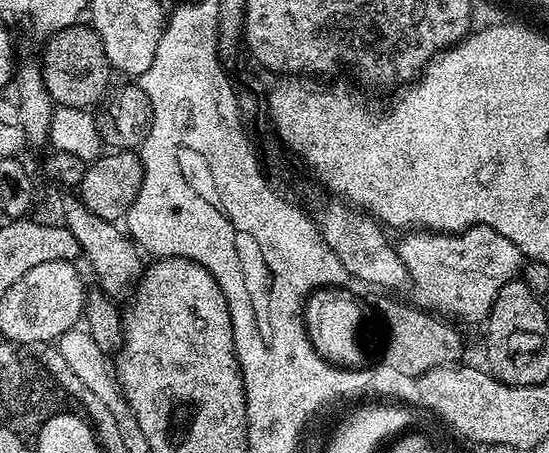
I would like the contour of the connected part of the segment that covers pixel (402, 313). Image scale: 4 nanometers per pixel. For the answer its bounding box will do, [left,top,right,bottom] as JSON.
[375,294,463,378]

